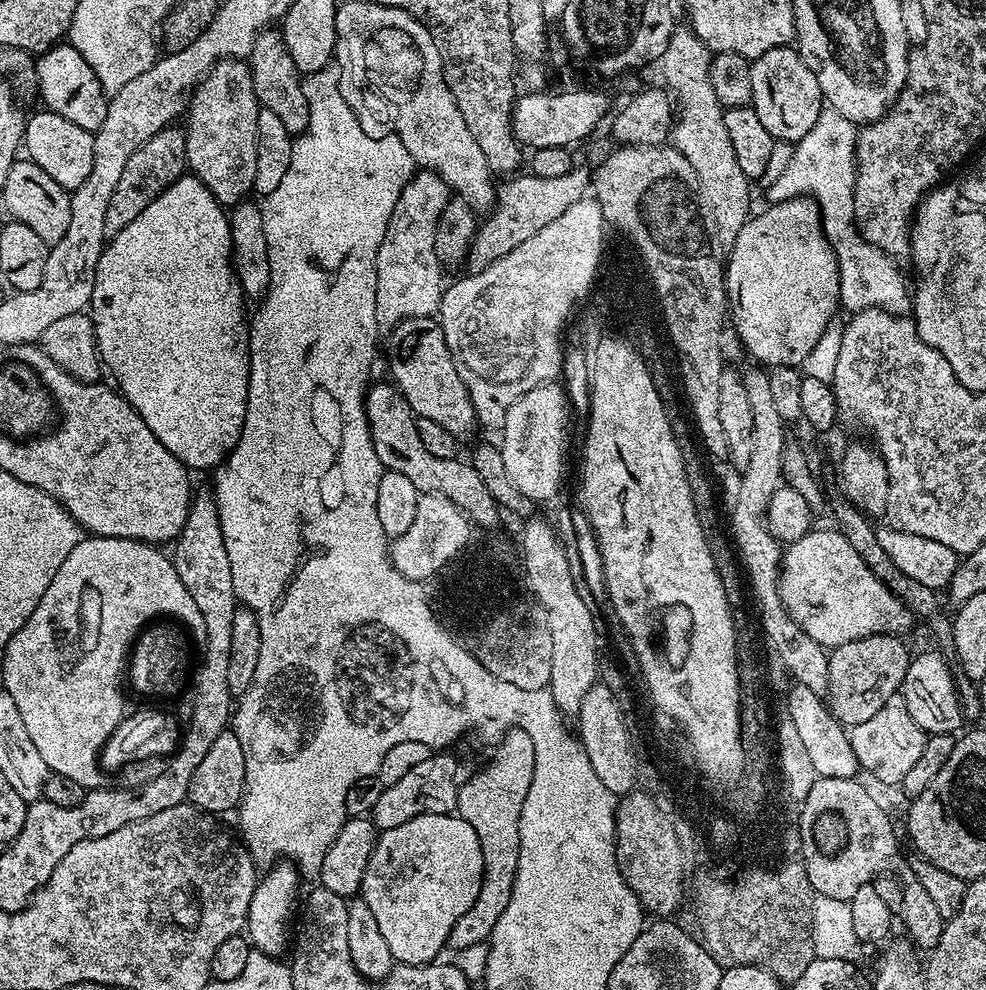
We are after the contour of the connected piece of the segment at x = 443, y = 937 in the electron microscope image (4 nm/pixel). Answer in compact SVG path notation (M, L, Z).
M422 814L418 818L410 818L410 822L402 822L402 826L394 826L394 830L377 835L370 862L366 862L359 895L378 921L393 961L400 966L423 966L433 963L439 957L436 955L445 951L454 922L474 906L483 881L482 846L474 826L458 814Z

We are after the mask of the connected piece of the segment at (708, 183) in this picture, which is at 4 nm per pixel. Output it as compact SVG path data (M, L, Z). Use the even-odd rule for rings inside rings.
M673 27L670 42L658 61L664 75L663 87L675 101L670 140L682 158L694 166L694 174L698 174L700 193L708 201L708 219L712 222L712 248L717 254L727 254L753 211L750 181L738 166L738 157L734 155L730 133L726 130L725 108L718 102L710 83L713 53L692 33L691 27L683 27Z

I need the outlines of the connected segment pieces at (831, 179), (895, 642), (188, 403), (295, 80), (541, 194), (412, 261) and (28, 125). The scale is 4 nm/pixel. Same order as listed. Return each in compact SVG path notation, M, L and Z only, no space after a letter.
M825 106L818 116L817 122L808 134L794 144L792 158L781 175L767 185L768 202L779 204L782 201L797 199L803 196L813 198L820 208L821 224L824 236L835 254L839 268L839 296L843 309L860 312L862 309L882 308L896 315L907 315L911 311L910 288L895 265L895 259L888 256L880 248L866 242L857 231L854 218L854 182L856 181L856 134L857 127L844 114Z
M896 634L858 638L828 652L829 682L826 703L833 718L845 726L867 722L890 697L904 687L910 651Z
M191 174L179 176L174 183L169 184L163 192L156 195L154 202L150 202L150 206L146 206L146 210L142 210L142 214L138 214L138 218L130 222L130 226L115 233L105 243L104 253L100 255L94 278L90 315L92 323L96 326L96 349L100 351L103 367L107 375L109 372L116 379L114 384L120 395L130 402L130 406L139 414L142 422L150 426L154 438L158 438L158 442L162 442L162 446L166 446L166 450L170 450L170 454L174 454L174 458L182 461L189 470L195 468L212 470L223 465L242 434L242 422L246 418L248 353L242 343L242 337L246 332L246 316L244 320L246 297L232 269L232 239L228 217L229 213L225 205L219 204L212 197L210 190L197 176Z
M279 27L264 28L254 38L250 57L254 94L261 108L272 111L293 134L308 129L308 99L304 93L302 73L294 66L294 58L290 58L290 50L286 50L283 31Z
M573 166L566 174L558 174L558 178L516 174L501 184L504 185L496 188L496 199L487 215L479 221L472 246L466 253L466 261L472 272L480 272L487 264L510 254L514 246L538 234L542 226L550 226L550 222L559 218L568 207L574 206L574 202L585 199L590 188L590 172L589 169L587 172L580 166Z
M427 170L413 171L406 182L398 202L394 202L394 214L390 214L390 222L386 226L386 234L378 246L376 255L376 323L381 329L391 330L406 318L419 316L435 317L440 311L440 300L444 296L446 279L440 273L441 257L436 255L434 234L438 230L438 218L450 198L450 189L436 172Z
M51 110L36 112L25 119L22 148L27 159L42 166L42 170L46 170L46 174L50 174L58 186L69 190L82 186L90 175L90 166L94 166L93 133L82 130L78 122L70 122L70 118Z

